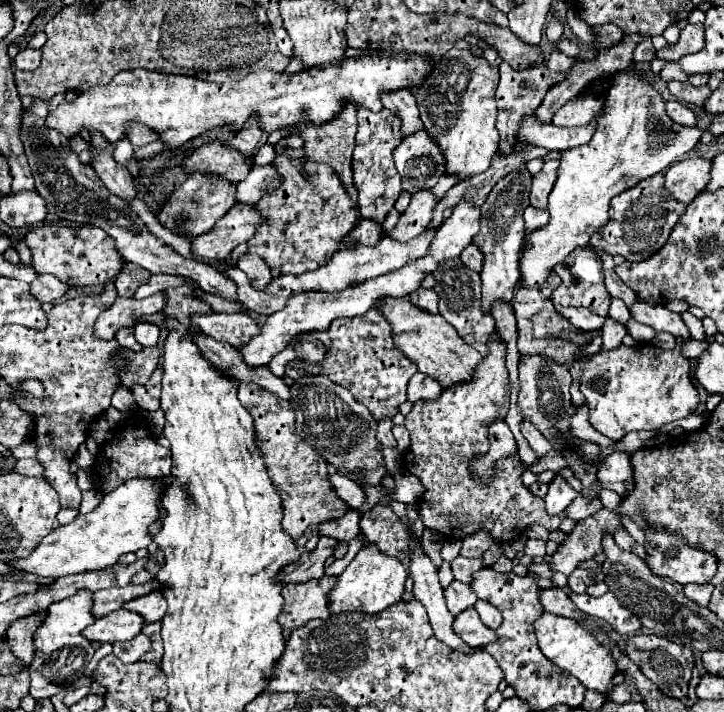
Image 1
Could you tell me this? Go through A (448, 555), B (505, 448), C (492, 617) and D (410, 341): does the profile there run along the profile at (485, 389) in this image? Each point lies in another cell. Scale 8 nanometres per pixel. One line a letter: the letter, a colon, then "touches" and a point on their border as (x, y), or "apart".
A: touches (454, 539)
B: touches (487, 432)
C: apart
D: touches (467, 380)

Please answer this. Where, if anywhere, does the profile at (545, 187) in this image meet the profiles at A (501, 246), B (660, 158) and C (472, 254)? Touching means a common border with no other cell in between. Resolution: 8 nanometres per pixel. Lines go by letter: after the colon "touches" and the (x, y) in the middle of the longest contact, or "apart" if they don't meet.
A: touches (529, 191)
B: touches (554, 184)
C: apart

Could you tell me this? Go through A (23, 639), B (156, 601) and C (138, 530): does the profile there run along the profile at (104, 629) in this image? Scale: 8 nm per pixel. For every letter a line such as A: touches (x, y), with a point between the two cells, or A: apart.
A: apart
B: touches (135, 612)
C: apart

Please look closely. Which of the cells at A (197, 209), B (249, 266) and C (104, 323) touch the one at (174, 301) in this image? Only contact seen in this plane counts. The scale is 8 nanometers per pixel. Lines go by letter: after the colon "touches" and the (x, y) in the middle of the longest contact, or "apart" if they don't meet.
A: apart
B: apart
C: touches (165, 301)

